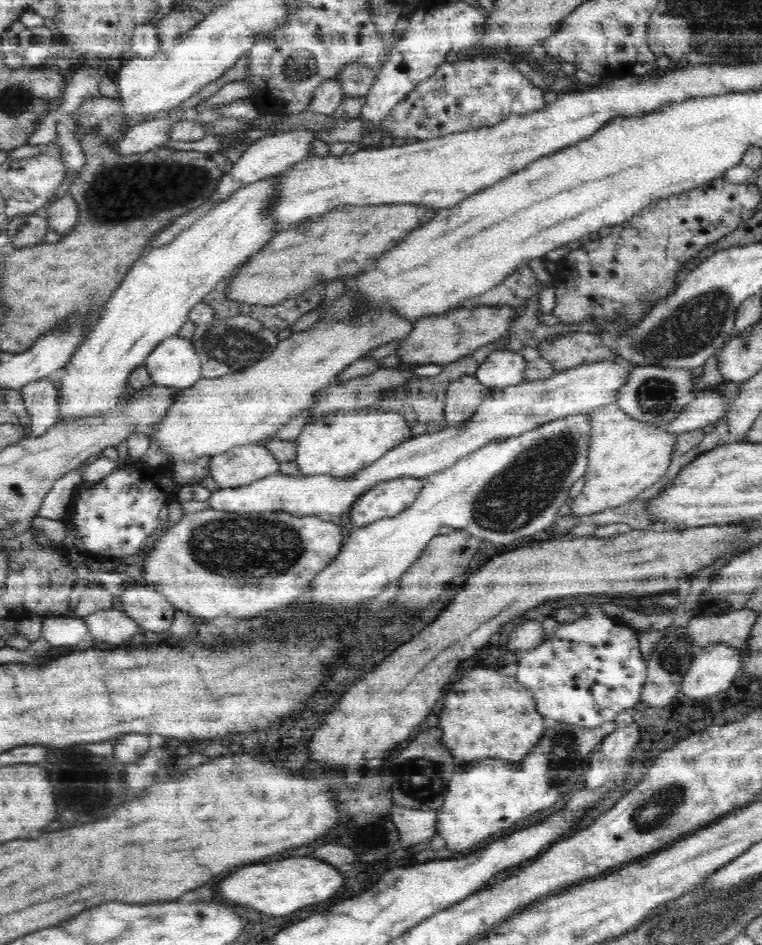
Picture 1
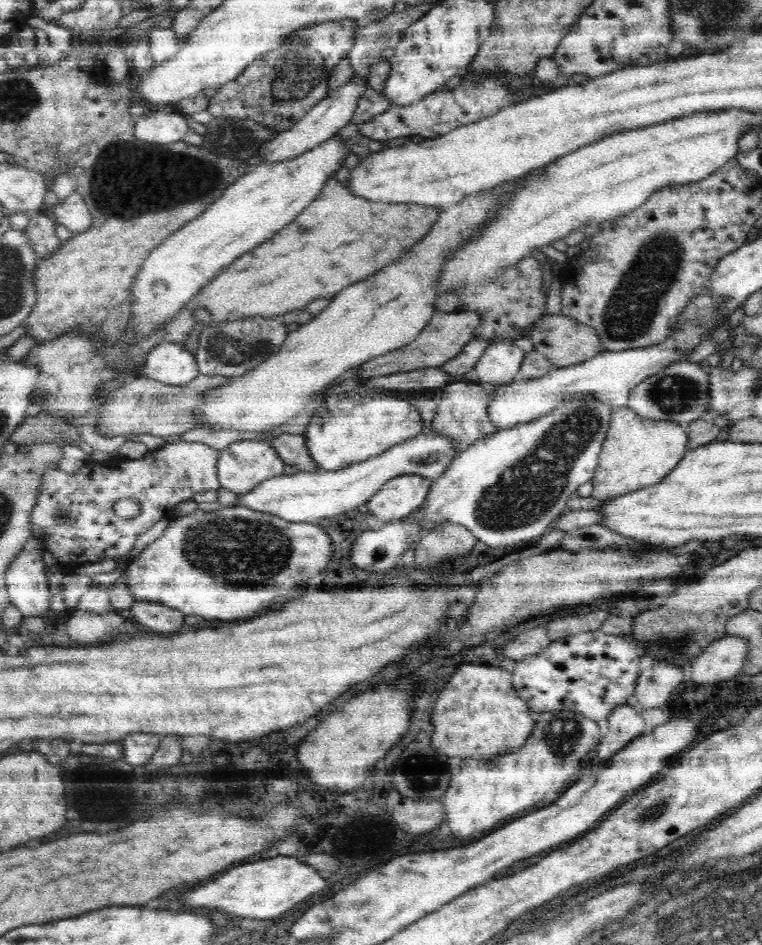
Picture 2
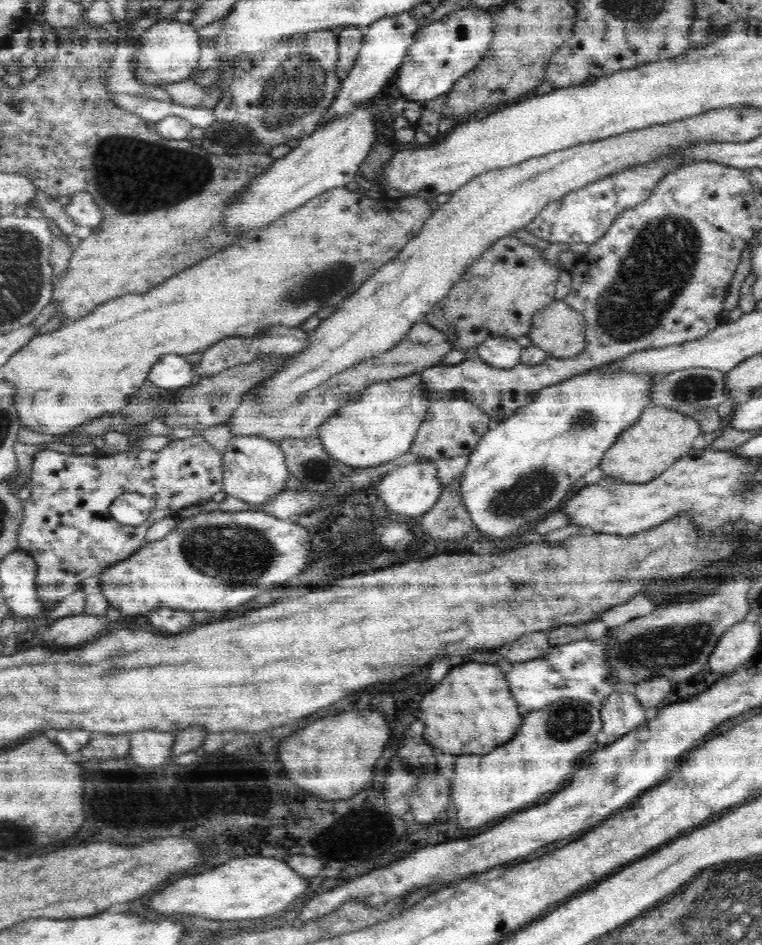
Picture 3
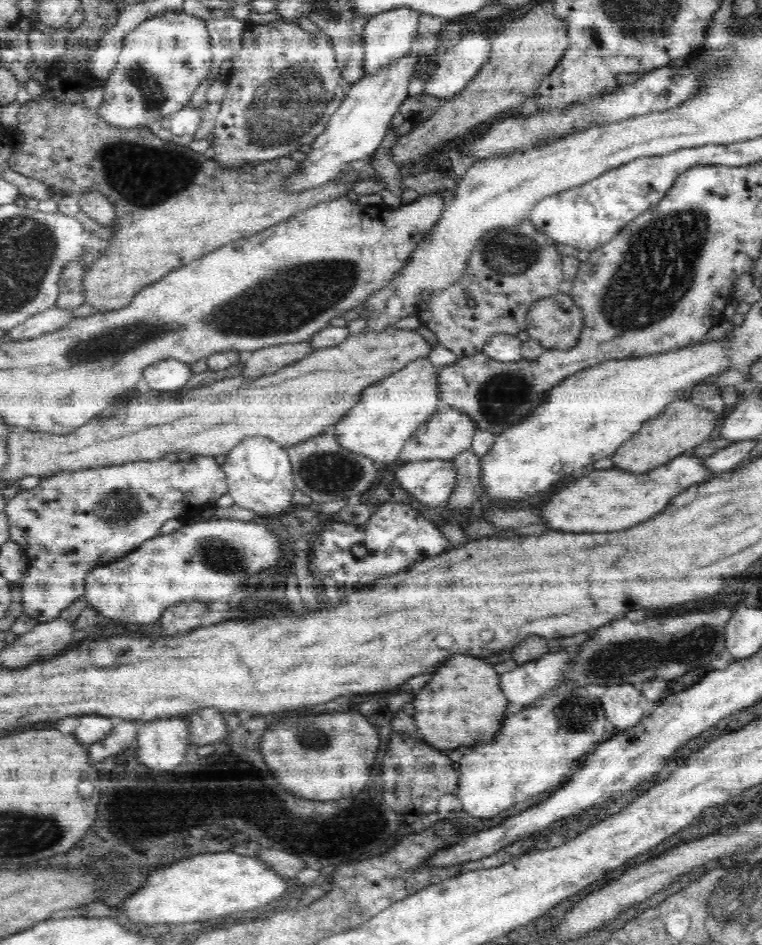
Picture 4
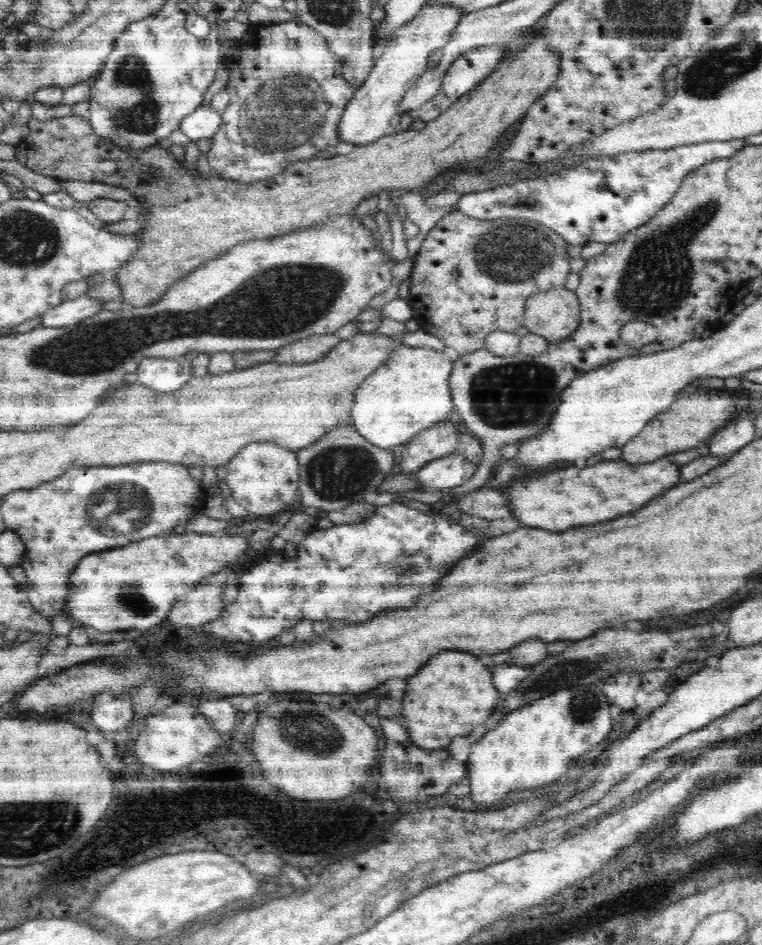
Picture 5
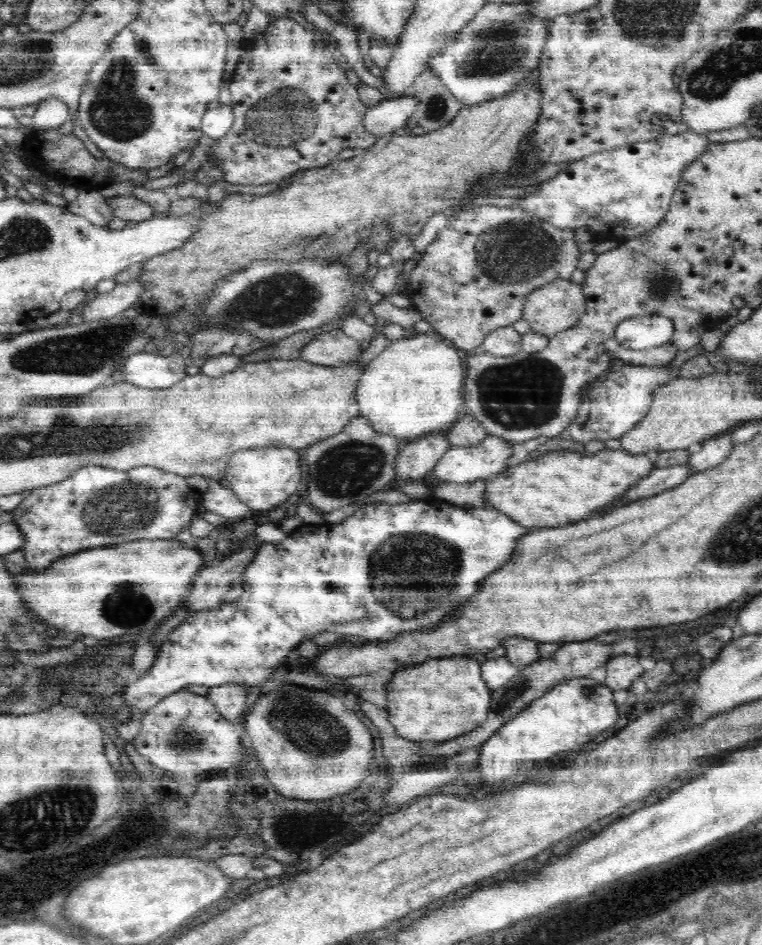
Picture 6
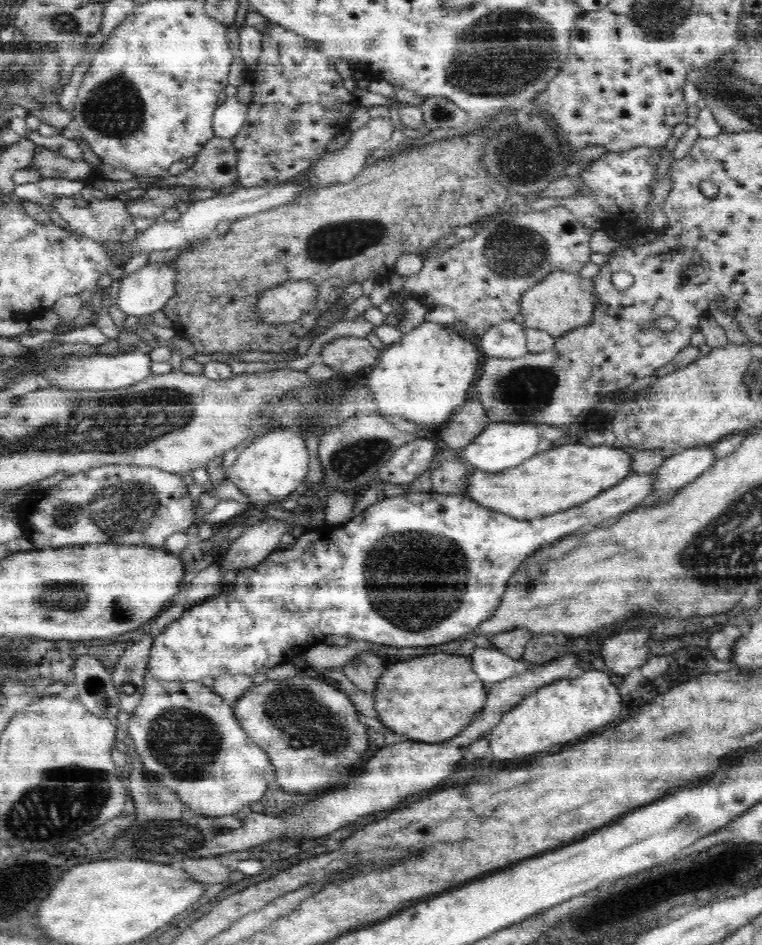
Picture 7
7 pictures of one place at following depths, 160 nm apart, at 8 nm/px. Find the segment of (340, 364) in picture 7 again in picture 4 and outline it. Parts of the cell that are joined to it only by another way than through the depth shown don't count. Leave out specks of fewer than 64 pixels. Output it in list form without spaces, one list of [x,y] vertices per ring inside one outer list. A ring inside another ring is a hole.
[[[307,341],[290,344],[269,346],[250,352],[248,360],[244,363],[241,375],[246,379],[258,379],[260,376],[273,374],[284,366],[303,359],[315,348]]]

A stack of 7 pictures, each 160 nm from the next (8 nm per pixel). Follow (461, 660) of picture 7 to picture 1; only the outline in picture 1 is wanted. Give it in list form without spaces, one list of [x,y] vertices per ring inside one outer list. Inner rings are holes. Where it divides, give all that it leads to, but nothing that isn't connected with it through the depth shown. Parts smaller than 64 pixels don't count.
[[[474,668],[452,686],[444,700],[440,712],[440,728],[444,732],[442,744],[460,762],[482,756],[522,762],[544,736],[542,720],[532,691],[521,685],[517,677],[500,675],[492,668]]]

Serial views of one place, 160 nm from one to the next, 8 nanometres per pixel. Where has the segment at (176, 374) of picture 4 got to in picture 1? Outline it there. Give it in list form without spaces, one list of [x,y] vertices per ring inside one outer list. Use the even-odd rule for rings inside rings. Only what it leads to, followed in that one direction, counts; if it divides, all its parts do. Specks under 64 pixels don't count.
[[[177,335],[165,338],[146,358],[144,367],[148,370],[153,385],[172,387],[178,390],[188,389],[201,380],[201,362],[190,340]]]

